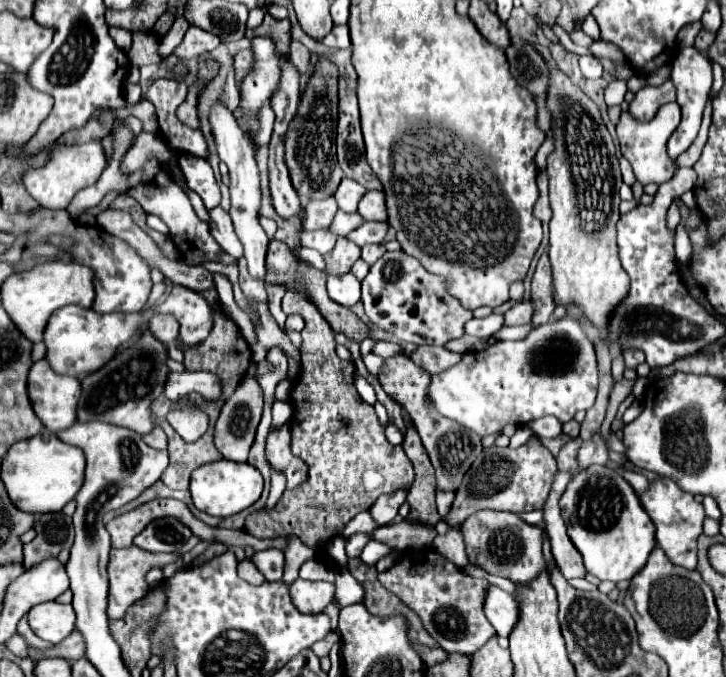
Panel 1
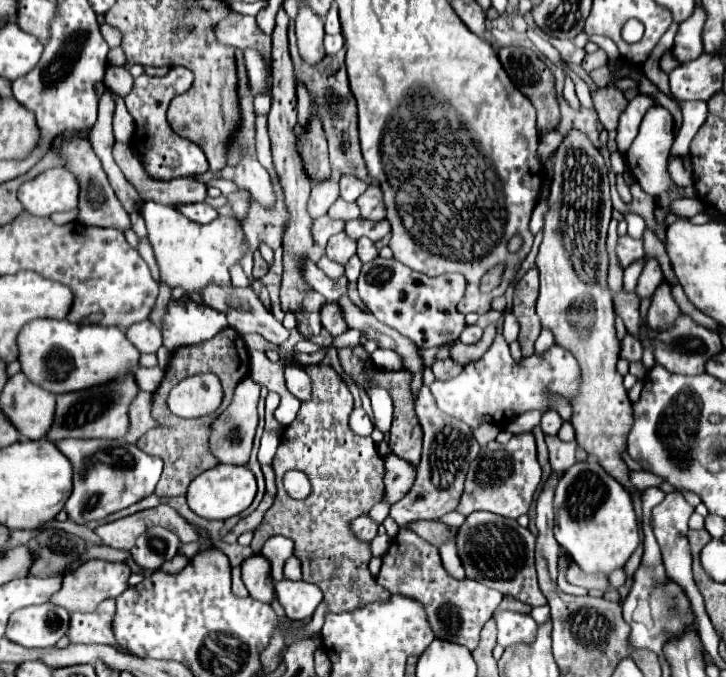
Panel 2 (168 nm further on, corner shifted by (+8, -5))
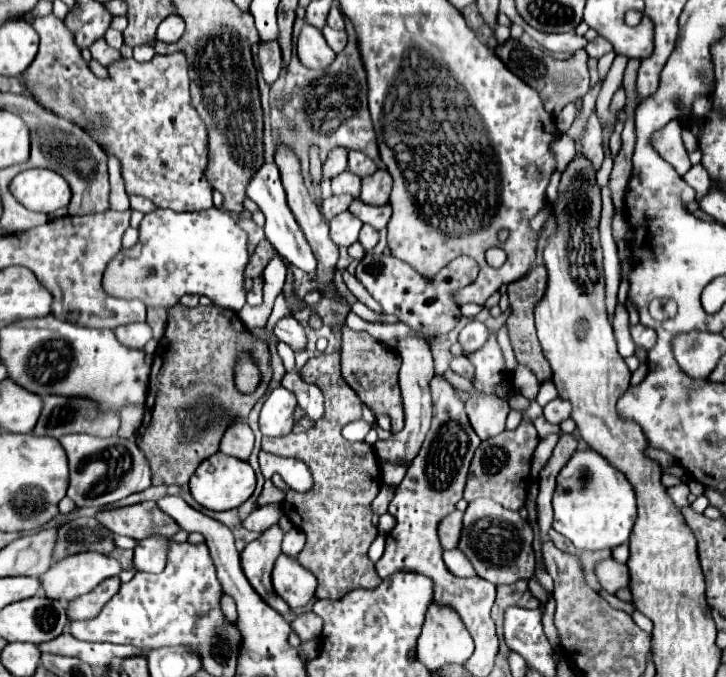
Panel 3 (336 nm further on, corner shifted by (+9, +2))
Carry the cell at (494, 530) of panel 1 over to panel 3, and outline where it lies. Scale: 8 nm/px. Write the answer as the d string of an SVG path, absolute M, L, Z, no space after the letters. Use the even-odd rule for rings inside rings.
M476 499L468 503L458 549L470 559L476 575L484 577L486 581L494 585L510 585L520 579L530 581L536 563L532 541L534 531L530 523L522 519L516 511L508 511L490 499Z

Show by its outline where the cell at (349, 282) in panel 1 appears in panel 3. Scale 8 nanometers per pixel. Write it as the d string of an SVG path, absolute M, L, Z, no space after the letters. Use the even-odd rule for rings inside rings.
M264 163L256 175L248 181L246 187L246 195L260 207L260 211L266 215L266 239L272 243L272 247L278 251L278 255L282 255L288 263L300 267L306 273L314 273L316 271L316 257L304 237L304 233L298 229L298 223L286 203L286 193L280 181L280 173L276 169L274 163Z

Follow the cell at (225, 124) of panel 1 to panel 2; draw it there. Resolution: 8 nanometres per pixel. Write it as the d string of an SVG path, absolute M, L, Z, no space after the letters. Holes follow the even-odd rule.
M235 192L229 196L229 204L235 210L235 218L241 222L249 212L249 192Z

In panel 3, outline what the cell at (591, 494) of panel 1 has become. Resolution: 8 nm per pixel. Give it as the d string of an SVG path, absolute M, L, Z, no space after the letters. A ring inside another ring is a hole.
M576 451L556 479L554 491L554 529L568 537L576 549L598 551L628 543L636 521L636 499L630 481L612 467L600 453Z

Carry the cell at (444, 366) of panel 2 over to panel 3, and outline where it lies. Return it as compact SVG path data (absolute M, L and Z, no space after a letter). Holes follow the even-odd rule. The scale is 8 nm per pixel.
M454 357L452 361L450 361L450 369L454 371L454 373L458 373L458 375L462 375L462 377L472 377L472 373L474 373L474 369L472 369L472 363L466 359L466 357Z

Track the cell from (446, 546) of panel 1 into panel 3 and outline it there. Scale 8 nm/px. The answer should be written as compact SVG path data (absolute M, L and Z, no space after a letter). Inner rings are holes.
M460 549L444 551L444 563L450 569L450 573L454 573L456 577L474 577L476 575L476 571L472 569L472 563L464 557L464 553L460 553Z

